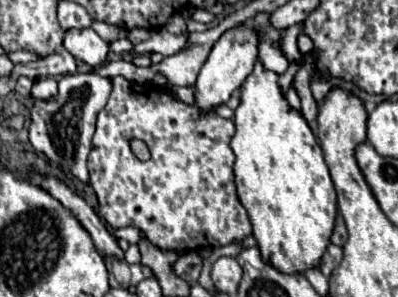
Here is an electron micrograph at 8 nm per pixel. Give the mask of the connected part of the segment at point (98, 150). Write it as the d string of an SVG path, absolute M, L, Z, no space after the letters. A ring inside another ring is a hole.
M115 76L109 102L97 116L97 132L93 136L87 164L91 186L99 198L99 214L113 228L135 224L159 248L201 250L207 246L227 246L235 240L251 236L251 222L247 212L235 198L235 156L229 148L233 134L233 120L225 120L217 114L201 116L193 106L171 96L167 88L155 84L137 84ZM131 140L143 140L149 146L151 160L141 162L131 150Z

